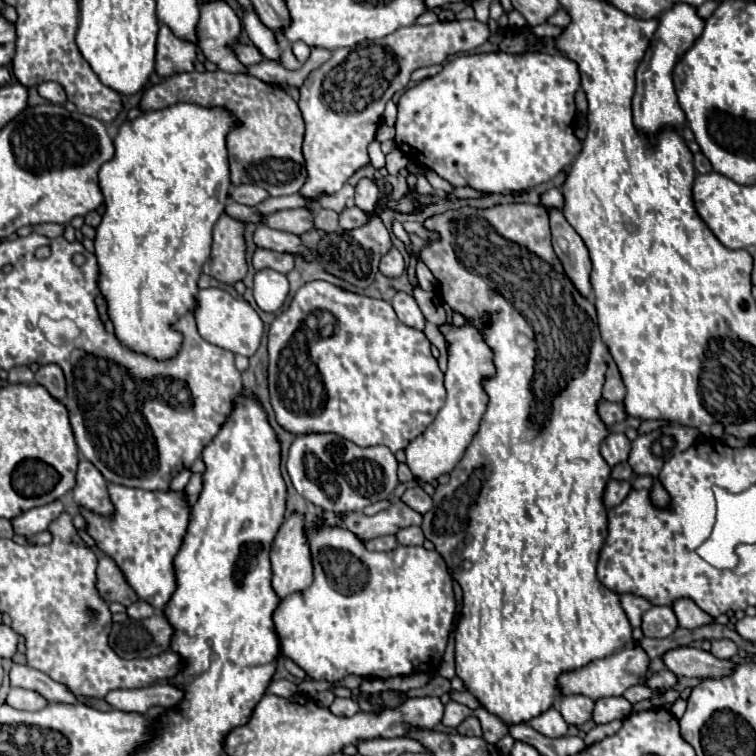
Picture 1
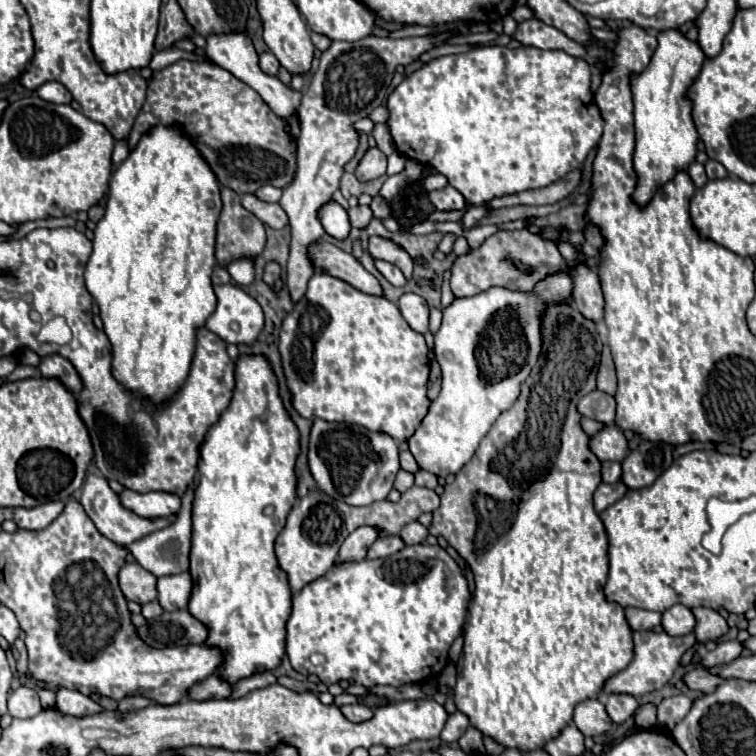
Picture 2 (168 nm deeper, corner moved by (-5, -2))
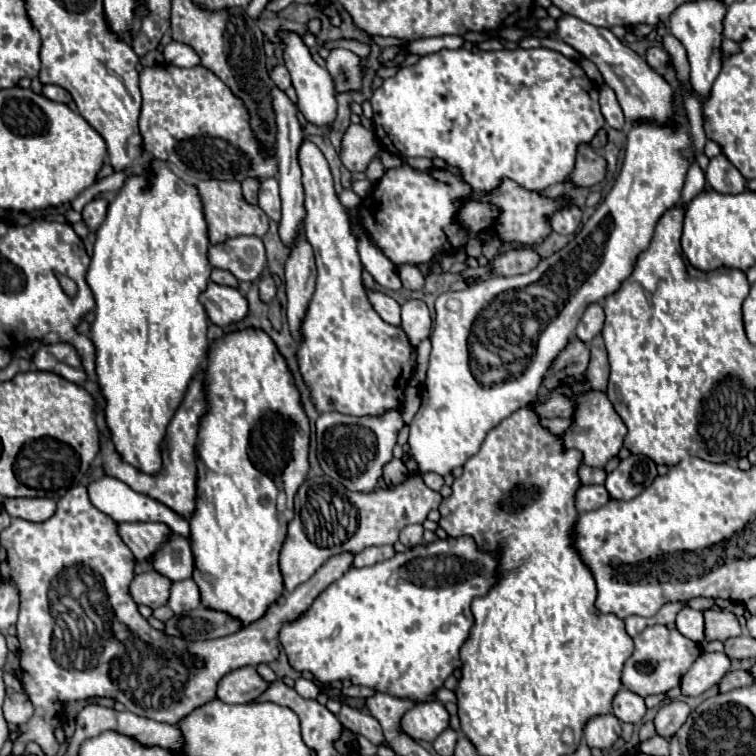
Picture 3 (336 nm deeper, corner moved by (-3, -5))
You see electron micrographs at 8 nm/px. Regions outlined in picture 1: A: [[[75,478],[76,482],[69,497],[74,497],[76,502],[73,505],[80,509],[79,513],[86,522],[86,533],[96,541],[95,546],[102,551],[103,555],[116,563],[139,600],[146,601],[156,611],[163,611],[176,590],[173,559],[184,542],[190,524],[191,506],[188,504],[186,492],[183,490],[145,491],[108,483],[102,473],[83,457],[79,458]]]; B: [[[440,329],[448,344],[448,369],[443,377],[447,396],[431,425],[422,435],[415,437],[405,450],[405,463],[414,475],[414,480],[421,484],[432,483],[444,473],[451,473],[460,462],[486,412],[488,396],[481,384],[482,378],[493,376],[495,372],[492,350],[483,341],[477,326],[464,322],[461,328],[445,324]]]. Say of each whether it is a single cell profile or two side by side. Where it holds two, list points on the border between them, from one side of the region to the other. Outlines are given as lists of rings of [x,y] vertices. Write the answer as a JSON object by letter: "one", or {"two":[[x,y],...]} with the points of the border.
{"A":{"two":[[108,483],[107,495],[112,505],[110,513],[102,514],[84,508],[80,510]]},"B":"one"}

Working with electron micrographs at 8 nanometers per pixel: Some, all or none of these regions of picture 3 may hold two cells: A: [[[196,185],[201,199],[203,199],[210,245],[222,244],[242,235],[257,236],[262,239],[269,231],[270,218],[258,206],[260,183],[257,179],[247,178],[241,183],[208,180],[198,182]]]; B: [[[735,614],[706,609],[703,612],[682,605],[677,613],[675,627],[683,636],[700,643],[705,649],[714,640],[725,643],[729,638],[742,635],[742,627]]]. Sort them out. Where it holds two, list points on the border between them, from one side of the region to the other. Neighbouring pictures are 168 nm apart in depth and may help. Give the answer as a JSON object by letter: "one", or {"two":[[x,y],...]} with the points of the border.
{"A":{"two":[[241,183],[242,197],[248,203],[257,206]]},"B":{"two":[[702,612],[703,636],[700,643]]}}

